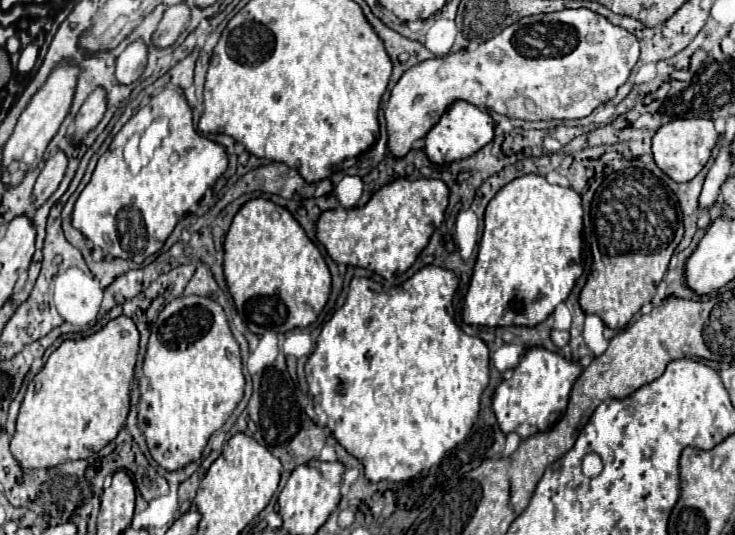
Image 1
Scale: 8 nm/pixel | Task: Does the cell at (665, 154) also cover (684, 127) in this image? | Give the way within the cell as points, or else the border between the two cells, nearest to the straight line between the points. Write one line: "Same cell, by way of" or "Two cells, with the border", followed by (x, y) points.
Same cell, by way of (676, 140)

